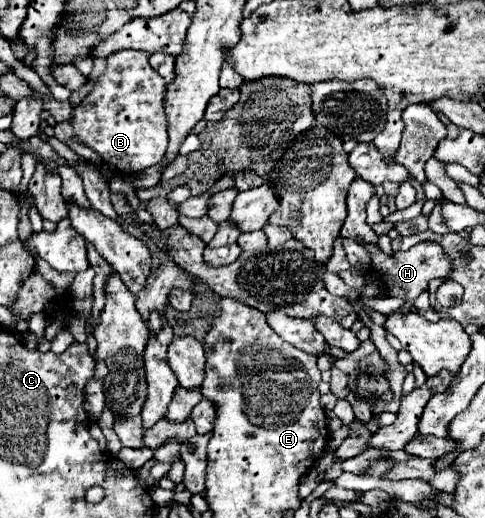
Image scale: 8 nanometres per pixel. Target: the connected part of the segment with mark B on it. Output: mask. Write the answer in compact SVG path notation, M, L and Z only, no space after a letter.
M132 49L110 55L106 59L106 71L98 77L84 101L72 111L72 119L54 127L56 139L68 141L76 137L122 175L136 175L160 163L168 149L168 121L164 119L166 81L152 71L148 57L148 53Z

